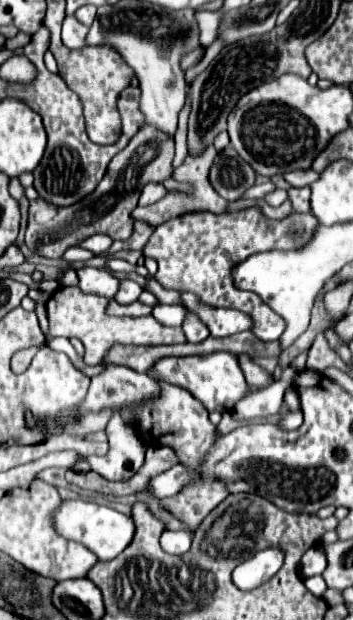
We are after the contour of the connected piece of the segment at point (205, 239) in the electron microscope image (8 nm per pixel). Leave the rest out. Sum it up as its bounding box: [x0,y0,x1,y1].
[144,206,318,342]

